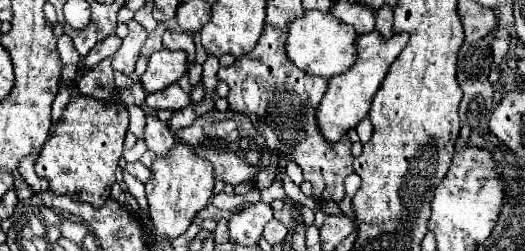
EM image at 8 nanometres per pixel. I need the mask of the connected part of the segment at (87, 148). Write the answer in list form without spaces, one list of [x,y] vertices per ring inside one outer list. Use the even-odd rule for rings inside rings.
[[[78,94],[68,102],[68,106],[62,112],[62,118],[54,124],[52,134],[42,146],[40,158],[36,160],[36,174],[48,178],[50,190],[54,190],[54,194],[76,196],[80,202],[88,202],[100,208],[110,196],[110,186],[114,184],[114,170],[124,150],[122,144],[124,144],[126,130],[128,130],[128,110],[126,106],[120,106],[120,96],[118,102],[112,102],[112,100],[96,100]]]

